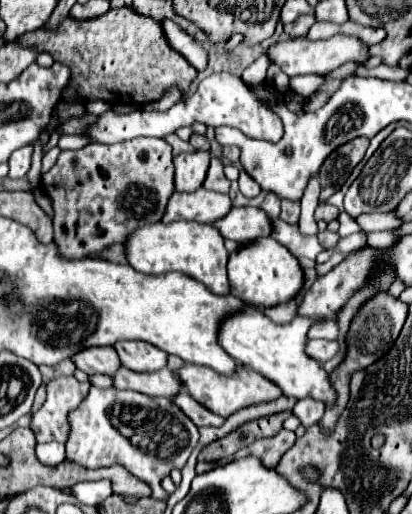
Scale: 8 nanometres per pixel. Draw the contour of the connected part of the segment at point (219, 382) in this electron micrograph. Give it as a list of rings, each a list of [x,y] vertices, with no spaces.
[[[184,365],[178,371],[178,377],[182,377],[182,385],[186,385],[186,391],[204,407],[212,409],[212,413],[218,413],[222,417],[230,417],[240,409],[258,405],[258,403],[268,403],[268,401],[276,401],[278,397],[282,397],[282,389],[272,383],[270,379],[262,377],[260,373],[256,373],[250,367],[238,367],[238,371],[234,375],[220,375],[210,367],[198,367],[198,365]]]

